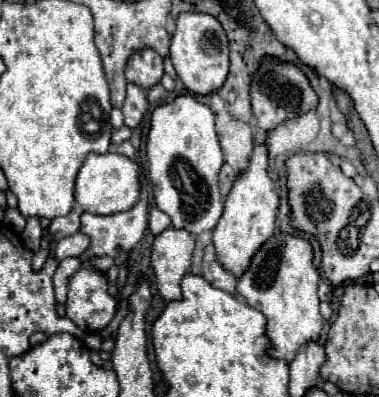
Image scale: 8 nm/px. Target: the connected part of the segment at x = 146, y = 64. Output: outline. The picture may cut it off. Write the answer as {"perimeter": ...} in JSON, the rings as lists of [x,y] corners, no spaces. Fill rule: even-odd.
{"perimeter":[[[142,48],[128,58],[128,64],[126,64],[128,82],[148,90],[156,86],[162,76],[164,76],[164,58],[156,50]]]}

